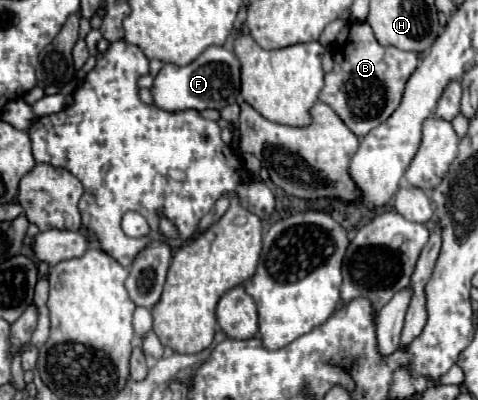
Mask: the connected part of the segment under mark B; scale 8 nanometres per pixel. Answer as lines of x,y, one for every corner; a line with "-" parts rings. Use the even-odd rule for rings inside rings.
353,20
341,28
333,44
333,58
335,66
325,74
325,86
337,90
331,100
333,110
355,136
365,136
395,112
395,108
401,104
405,82
419,62
415,52
405,52
395,46
381,46
367,22
-
369,90
373,90
375,96
371,96

